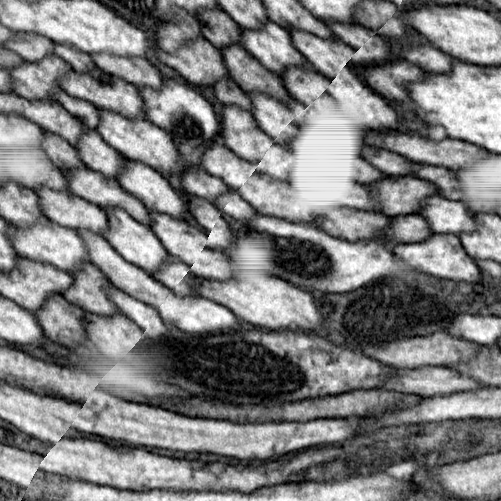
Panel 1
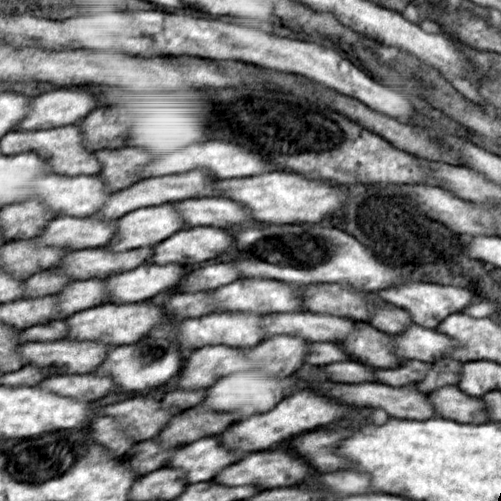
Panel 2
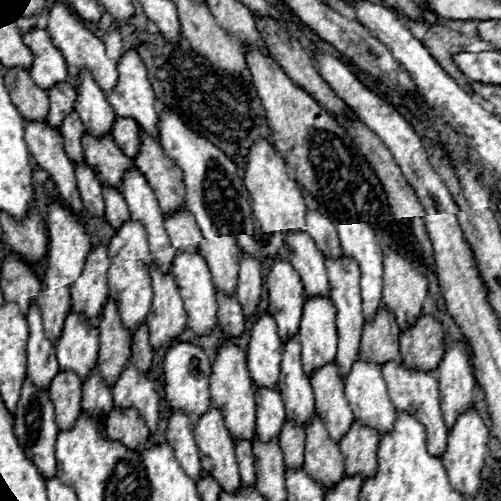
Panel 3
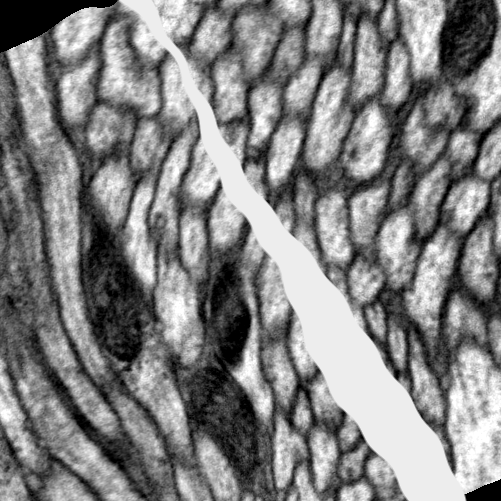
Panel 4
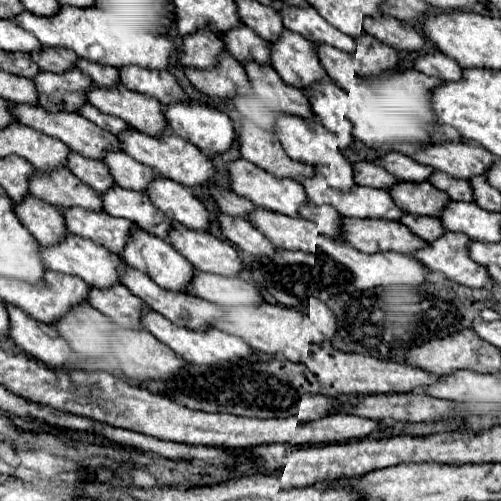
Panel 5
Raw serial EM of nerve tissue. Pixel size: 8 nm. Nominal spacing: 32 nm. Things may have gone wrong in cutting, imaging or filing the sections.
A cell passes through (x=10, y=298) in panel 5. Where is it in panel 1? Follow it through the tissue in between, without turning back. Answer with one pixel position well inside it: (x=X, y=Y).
(x=29, y=286)

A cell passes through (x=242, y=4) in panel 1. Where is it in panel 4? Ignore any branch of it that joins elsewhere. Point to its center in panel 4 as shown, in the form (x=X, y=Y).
(x=491, y=160)

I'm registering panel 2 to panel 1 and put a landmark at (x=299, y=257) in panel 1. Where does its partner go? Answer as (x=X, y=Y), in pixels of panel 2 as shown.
(x=294, y=251)

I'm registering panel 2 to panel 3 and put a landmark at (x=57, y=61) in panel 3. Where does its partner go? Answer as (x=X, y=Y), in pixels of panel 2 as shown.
(x=486, y=367)

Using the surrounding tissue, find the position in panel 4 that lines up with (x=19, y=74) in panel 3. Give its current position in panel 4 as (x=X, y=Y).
(x=388, y=495)

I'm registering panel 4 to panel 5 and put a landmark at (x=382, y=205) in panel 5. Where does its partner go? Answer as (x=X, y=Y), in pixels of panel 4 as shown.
(x=307, y=371)

